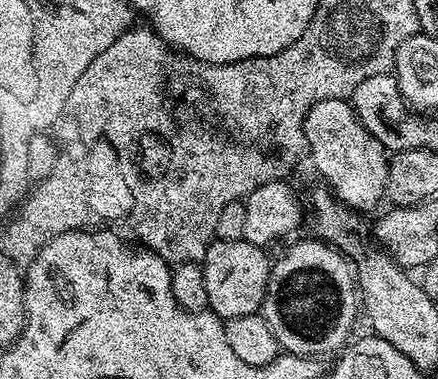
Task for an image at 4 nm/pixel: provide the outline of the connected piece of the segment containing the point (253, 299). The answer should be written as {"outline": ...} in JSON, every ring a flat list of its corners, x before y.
{"outline":[[244,237,237,240,215,240,207,247,201,260,207,305,218,318,226,320,262,311,273,265,272,259,267,259,267,252,264,247,253,244]]}

